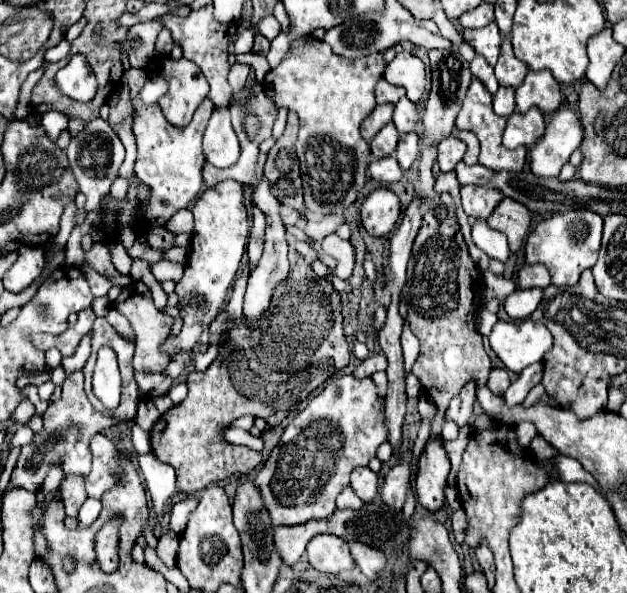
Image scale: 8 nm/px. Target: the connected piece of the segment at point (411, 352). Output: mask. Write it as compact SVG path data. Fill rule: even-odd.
M405 323L405 327L403 327L401 343L403 343L403 355L405 355L405 375L409 375L409 373L411 373L411 367L413 367L413 361L415 361L417 355L419 355L419 341L417 341L417 337L411 333L411 329L407 327L407 323Z

